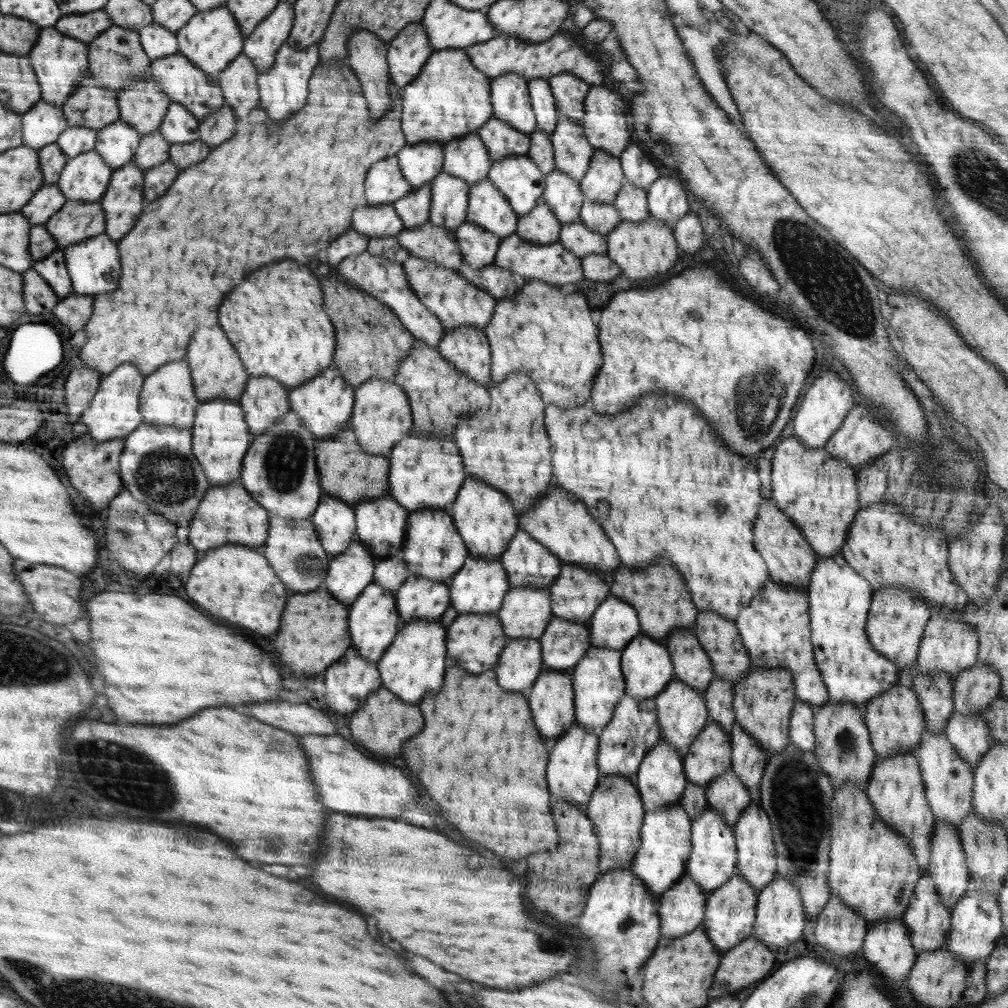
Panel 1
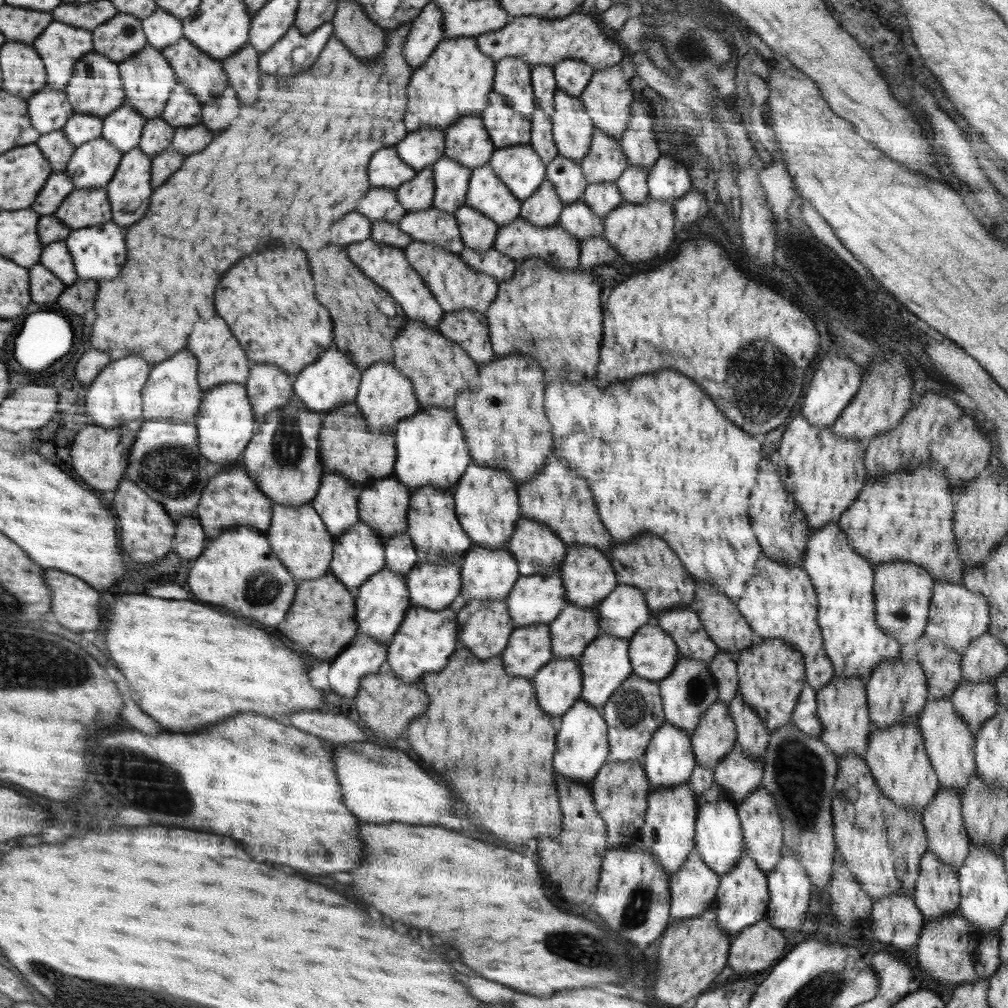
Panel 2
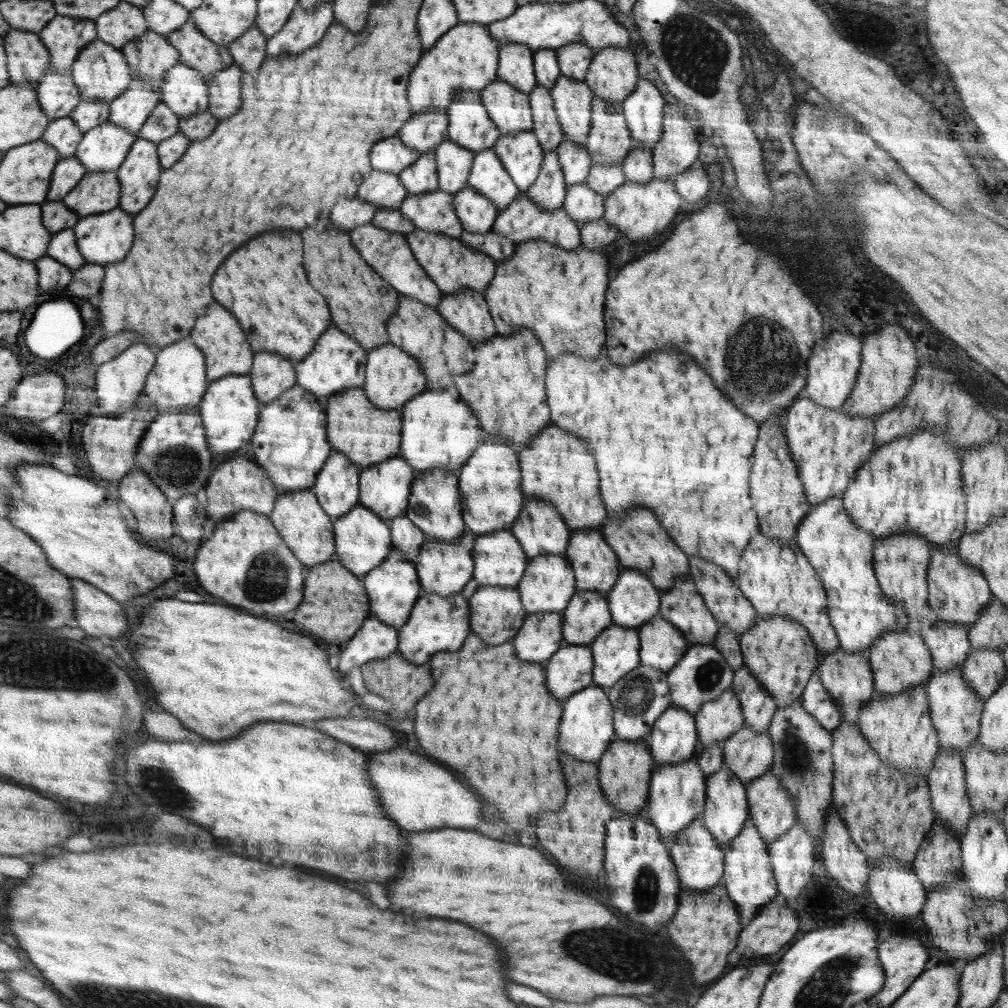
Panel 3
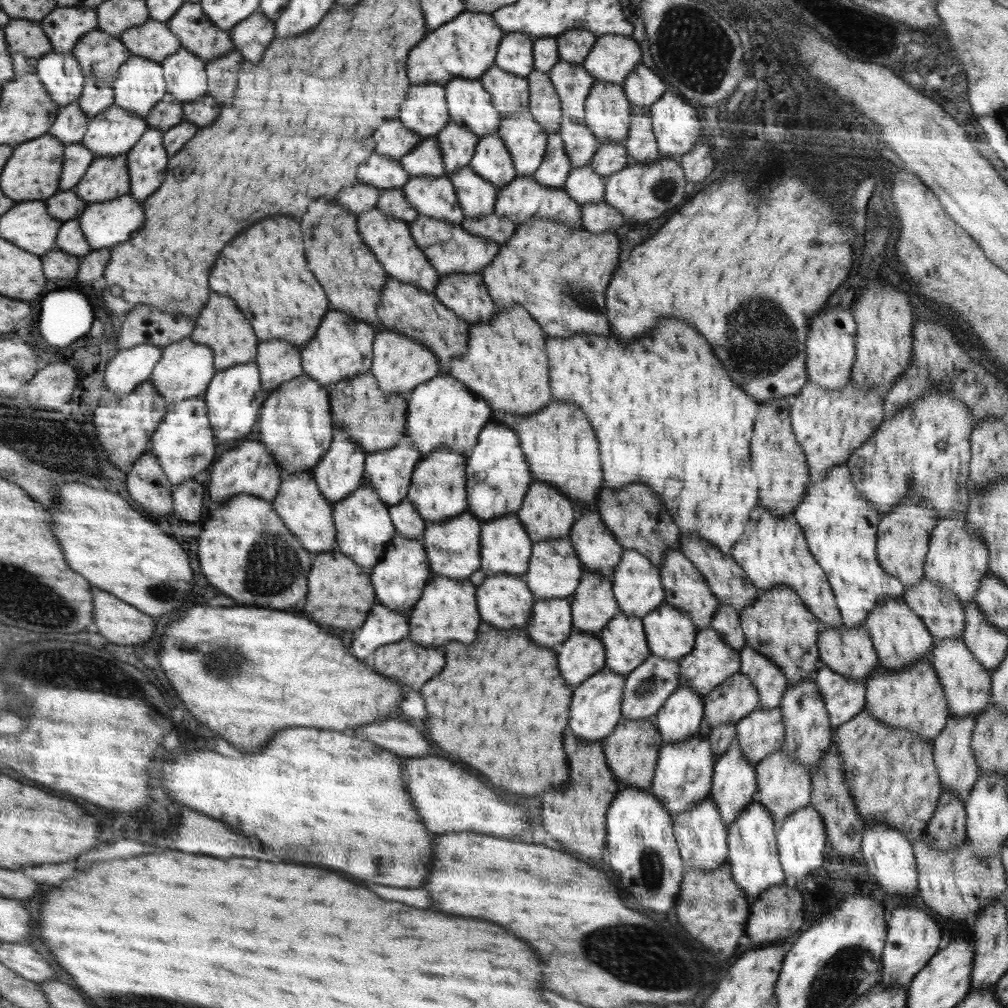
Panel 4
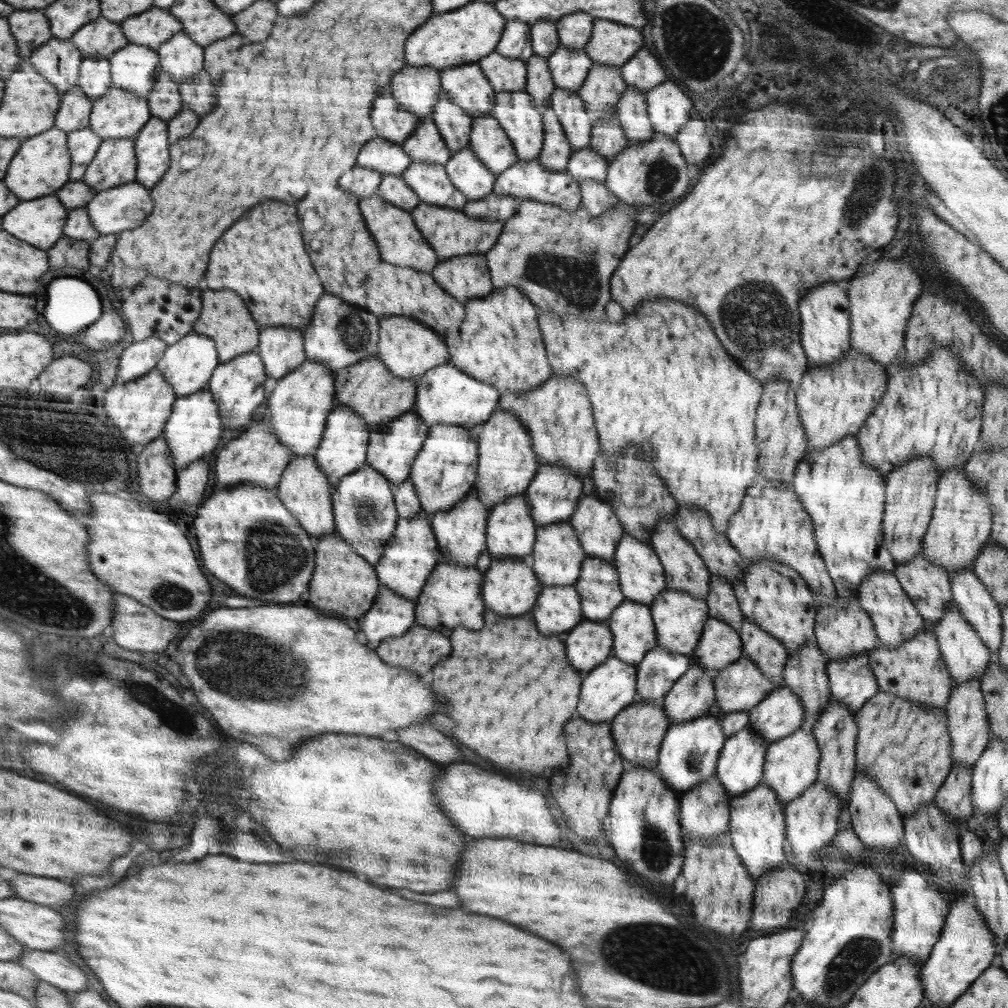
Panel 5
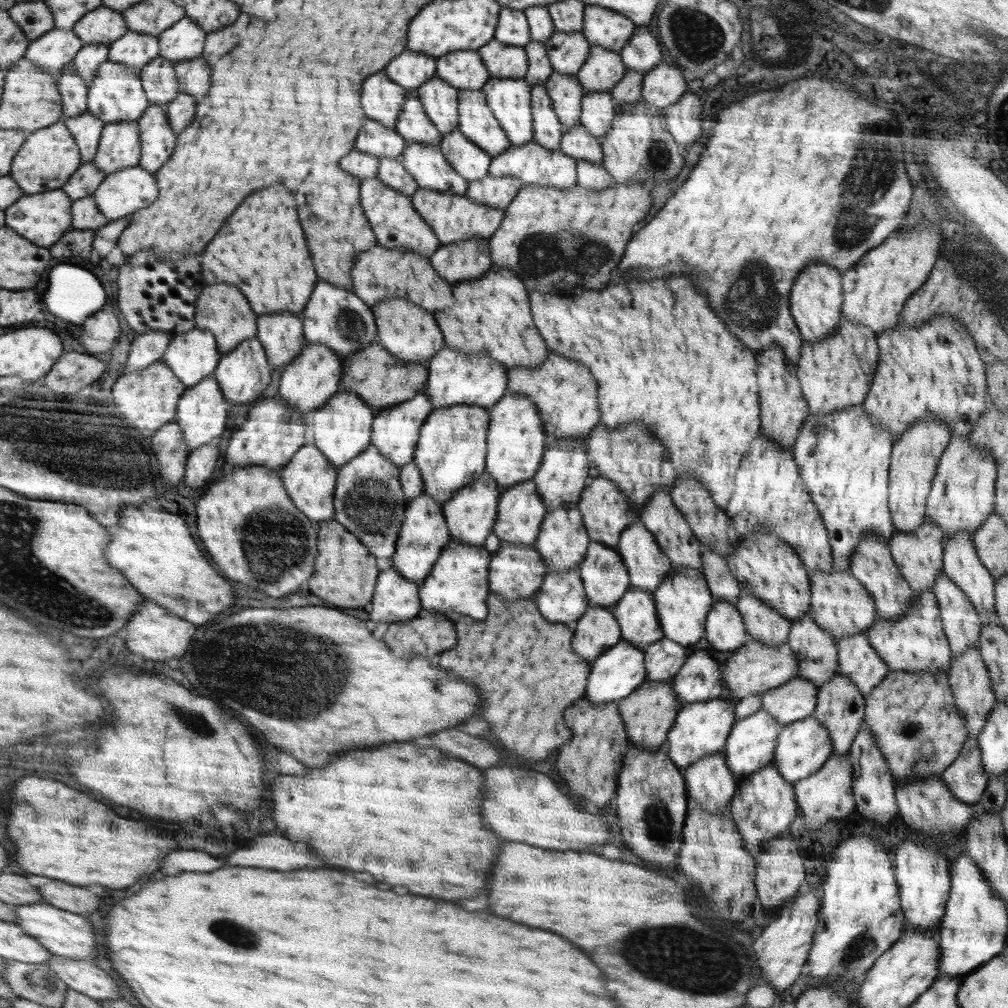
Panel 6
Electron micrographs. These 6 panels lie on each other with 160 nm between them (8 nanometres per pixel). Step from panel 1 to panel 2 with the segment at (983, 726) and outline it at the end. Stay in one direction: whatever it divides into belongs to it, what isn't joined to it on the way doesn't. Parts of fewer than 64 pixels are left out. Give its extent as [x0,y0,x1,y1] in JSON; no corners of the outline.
[951,682,999,736]

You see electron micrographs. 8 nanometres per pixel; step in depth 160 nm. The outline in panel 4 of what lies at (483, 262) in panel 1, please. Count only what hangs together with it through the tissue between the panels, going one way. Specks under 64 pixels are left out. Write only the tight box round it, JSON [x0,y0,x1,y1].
[449,164,497,219]

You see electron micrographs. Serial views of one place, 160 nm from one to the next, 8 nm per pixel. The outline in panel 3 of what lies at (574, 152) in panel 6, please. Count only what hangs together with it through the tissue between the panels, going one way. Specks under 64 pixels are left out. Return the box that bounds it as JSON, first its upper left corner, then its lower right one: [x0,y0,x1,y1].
[563,182,605,223]

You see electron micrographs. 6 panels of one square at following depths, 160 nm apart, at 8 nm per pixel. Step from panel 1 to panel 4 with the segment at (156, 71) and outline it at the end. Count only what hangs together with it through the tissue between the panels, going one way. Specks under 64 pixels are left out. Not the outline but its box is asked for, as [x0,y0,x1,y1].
[166,1,235,63]

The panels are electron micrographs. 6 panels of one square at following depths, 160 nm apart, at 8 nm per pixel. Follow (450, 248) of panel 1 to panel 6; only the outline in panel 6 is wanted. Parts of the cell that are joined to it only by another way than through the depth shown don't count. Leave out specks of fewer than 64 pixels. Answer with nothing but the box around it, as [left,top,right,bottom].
[400,142,467,196]

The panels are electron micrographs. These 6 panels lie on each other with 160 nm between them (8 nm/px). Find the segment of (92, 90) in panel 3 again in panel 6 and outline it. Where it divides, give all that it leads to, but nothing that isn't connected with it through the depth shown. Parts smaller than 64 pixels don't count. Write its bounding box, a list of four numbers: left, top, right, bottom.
[71,4,130,45]

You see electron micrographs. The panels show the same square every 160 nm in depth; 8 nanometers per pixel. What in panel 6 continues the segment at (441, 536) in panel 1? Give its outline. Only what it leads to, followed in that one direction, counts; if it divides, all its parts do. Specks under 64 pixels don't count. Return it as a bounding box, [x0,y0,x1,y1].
[414,404,491,504]

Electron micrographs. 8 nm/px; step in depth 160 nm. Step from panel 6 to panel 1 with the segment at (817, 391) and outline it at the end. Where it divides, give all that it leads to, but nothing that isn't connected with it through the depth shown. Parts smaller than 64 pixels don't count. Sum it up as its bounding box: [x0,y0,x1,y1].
[771,432,860,559]

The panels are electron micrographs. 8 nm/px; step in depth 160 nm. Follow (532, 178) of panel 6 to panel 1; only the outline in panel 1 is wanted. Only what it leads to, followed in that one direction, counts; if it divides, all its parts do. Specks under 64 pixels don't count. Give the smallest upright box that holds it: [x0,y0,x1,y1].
[493,234,584,289]

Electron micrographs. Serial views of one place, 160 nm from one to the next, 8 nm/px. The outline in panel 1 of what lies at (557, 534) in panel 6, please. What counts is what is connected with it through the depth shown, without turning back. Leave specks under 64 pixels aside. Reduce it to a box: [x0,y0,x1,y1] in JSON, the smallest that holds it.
[497,587,556,640]

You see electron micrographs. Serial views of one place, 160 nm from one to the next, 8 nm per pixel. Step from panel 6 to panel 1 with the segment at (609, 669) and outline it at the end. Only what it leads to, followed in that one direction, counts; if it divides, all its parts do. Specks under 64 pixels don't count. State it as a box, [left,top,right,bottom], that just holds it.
[546,724,599,808]

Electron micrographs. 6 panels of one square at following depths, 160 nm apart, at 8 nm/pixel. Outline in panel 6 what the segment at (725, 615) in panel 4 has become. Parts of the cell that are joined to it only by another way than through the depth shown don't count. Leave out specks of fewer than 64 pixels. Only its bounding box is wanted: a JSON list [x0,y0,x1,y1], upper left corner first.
[701,546,741,608]

